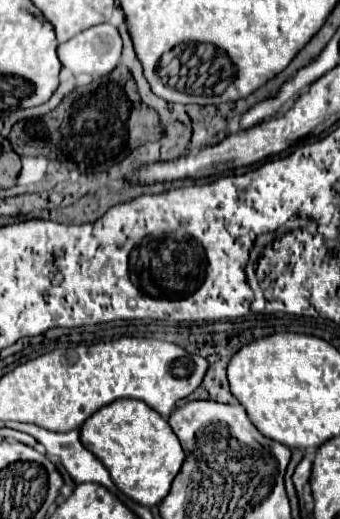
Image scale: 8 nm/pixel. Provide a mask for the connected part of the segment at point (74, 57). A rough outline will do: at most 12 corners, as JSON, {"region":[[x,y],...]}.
{"region":[[97,24],[59,44],[63,68],[105,76],[117,66],[119,30]]}

